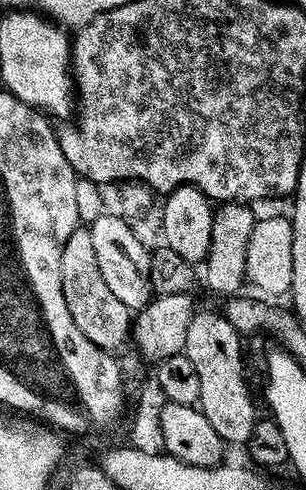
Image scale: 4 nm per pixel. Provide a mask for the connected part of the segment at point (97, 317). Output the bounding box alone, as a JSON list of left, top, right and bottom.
[63,228,131,352]

